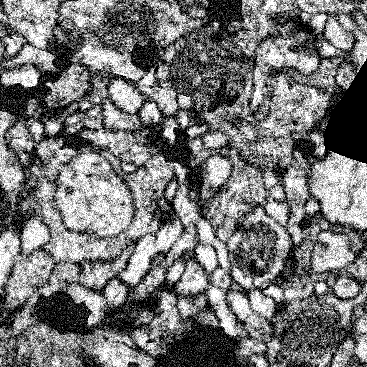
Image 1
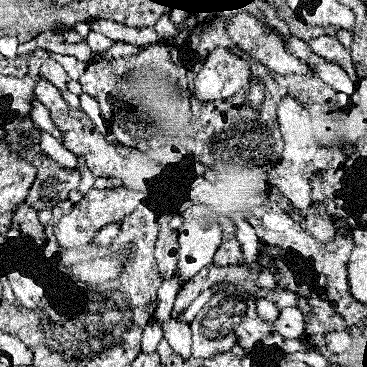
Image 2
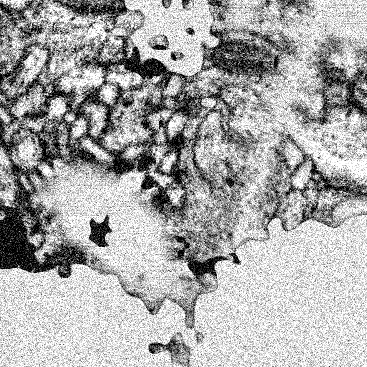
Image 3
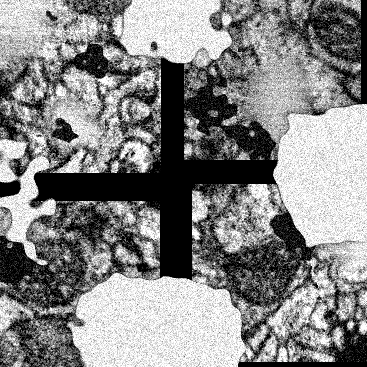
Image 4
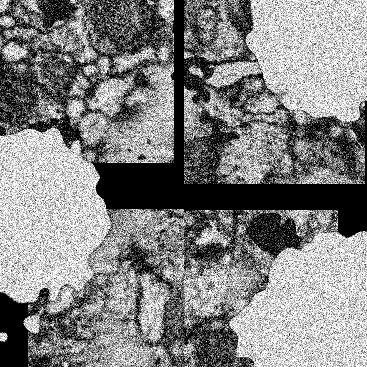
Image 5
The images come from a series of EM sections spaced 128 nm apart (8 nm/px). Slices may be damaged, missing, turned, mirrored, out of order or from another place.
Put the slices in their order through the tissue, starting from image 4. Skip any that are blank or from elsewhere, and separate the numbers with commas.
4, 3, 5, 1, 2

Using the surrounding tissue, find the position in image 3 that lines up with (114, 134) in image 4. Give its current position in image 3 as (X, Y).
(112, 132)

